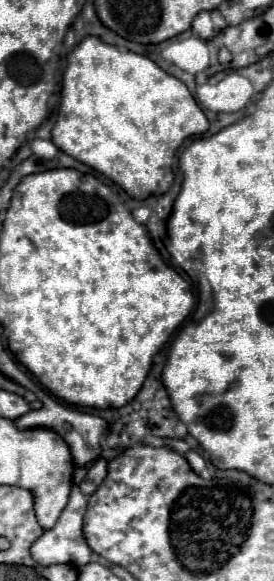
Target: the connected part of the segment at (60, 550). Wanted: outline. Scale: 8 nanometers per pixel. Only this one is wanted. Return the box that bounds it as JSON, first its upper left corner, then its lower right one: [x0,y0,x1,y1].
[31,485,91,565]

